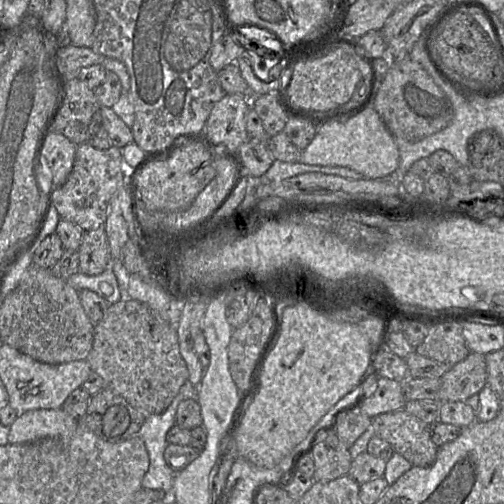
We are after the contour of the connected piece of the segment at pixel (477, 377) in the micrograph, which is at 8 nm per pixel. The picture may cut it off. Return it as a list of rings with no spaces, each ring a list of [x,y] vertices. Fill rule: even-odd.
[[[471,352],[441,378],[440,402],[462,402],[487,385],[485,355]]]

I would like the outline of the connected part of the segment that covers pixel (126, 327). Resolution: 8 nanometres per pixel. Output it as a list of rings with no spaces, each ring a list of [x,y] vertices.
[[[137,300],[119,301],[109,306],[103,319],[94,326],[93,346],[86,360],[91,371],[103,379],[105,388],[118,393],[146,415],[165,411],[189,379],[186,362],[180,353],[176,324],[170,324],[147,304]]]

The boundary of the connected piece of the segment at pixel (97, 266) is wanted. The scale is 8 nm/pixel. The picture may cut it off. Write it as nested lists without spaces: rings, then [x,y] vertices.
[[[103,227],[85,231],[79,252],[79,272],[95,276],[104,272],[110,262],[110,248]]]

